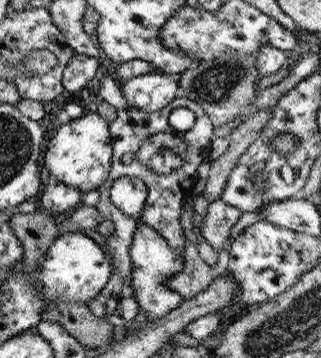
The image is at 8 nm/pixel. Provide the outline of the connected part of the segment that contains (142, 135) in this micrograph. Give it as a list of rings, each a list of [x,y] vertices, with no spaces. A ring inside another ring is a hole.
[[[103,67],[103,71],[104,77],[100,80],[100,95],[103,100],[107,100],[111,106],[117,108],[117,116],[113,122],[110,122],[113,158],[109,176],[98,188],[101,197],[96,206],[105,220],[113,222],[114,233],[111,236],[104,236],[108,251],[112,254],[113,270],[119,271],[126,282],[131,282],[130,246],[134,232],[141,220],[151,229],[157,231],[168,245],[176,248],[184,260],[183,249],[187,239],[183,235],[183,227],[179,224],[184,203],[183,198],[191,195],[192,187],[200,179],[197,169],[208,160],[211,142],[215,138],[214,126],[201,106],[187,97],[175,97],[160,111],[147,112],[134,108],[123,96],[122,86],[124,83],[120,82],[113,74],[111,75],[113,71],[115,73],[114,67],[109,68],[108,71]],[[123,156],[131,158],[131,164],[121,162]],[[121,177],[141,178],[147,185],[146,203],[138,219],[123,214],[111,214],[111,208],[115,208],[115,204],[110,197],[110,188],[115,180]]]

